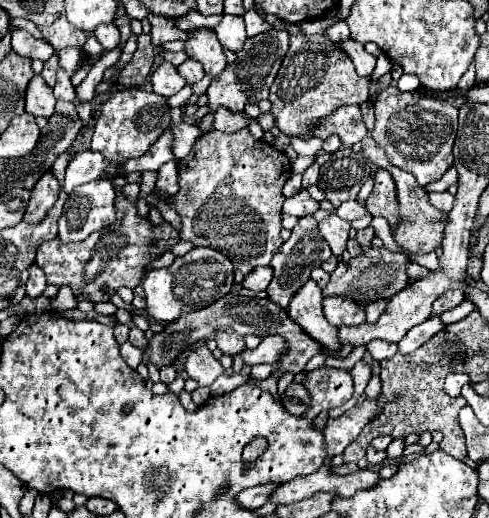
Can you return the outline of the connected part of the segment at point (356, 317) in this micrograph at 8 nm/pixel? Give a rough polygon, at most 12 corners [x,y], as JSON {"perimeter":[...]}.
{"perimeter":[[341,296],[323,298],[323,312],[333,326],[365,322],[363,308]]}

